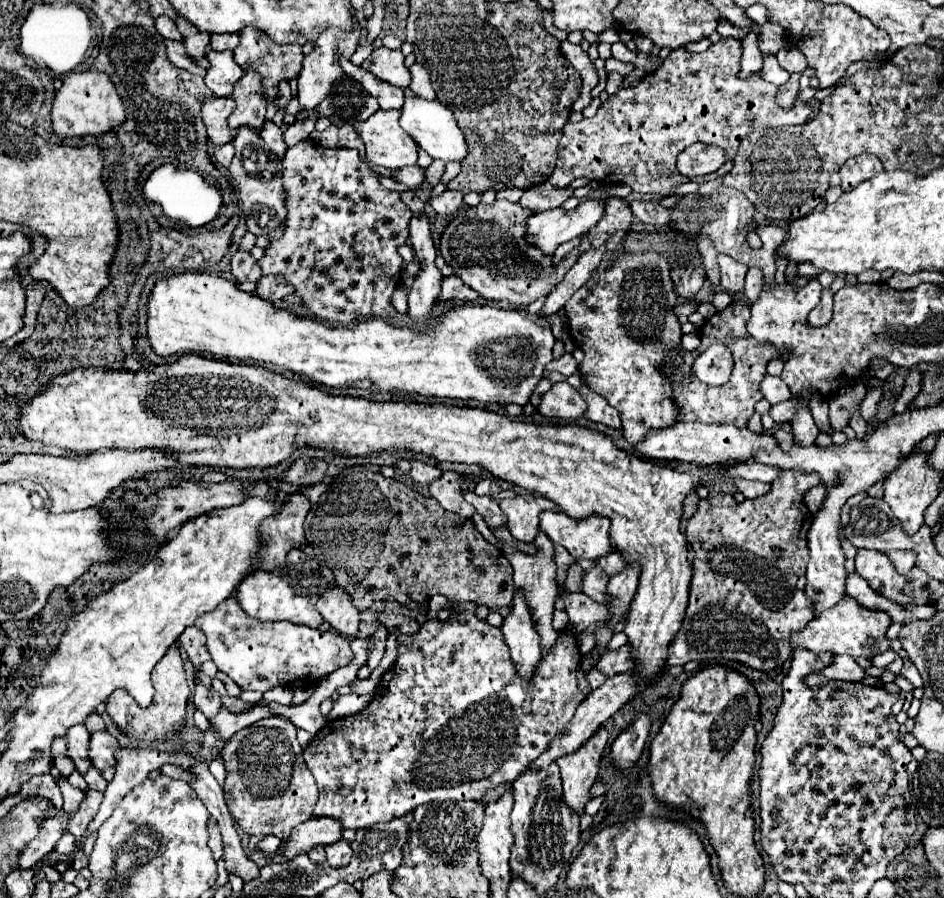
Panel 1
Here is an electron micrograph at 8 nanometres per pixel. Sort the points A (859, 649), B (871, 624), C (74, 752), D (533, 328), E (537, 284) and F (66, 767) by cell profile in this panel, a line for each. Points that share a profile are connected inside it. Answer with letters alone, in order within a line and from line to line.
A B
C
D
E
F

